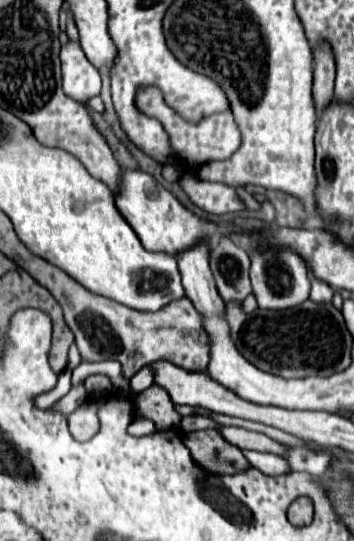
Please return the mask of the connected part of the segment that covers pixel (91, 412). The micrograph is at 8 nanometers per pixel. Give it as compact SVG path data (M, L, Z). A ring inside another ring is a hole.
M92 402L82 404L70 414L70 432L80 442L90 440L98 432L98 416L96 416L96 406L92 406Z

